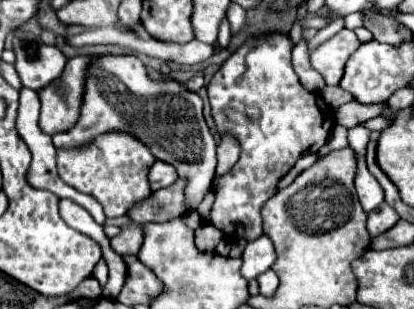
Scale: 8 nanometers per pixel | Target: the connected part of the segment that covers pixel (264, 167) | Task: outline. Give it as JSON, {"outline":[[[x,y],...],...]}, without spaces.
{"outline":[[[271,31],[259,37],[249,37],[231,57],[221,65],[207,85],[211,115],[217,133],[231,135],[239,147],[239,161],[221,177],[213,177],[213,207],[207,223],[223,231],[229,243],[239,239],[253,241],[263,235],[261,207],[277,193],[277,185],[295,165],[295,161],[315,147],[321,149],[329,131],[335,125],[333,111],[313,91],[307,91],[291,65],[291,37],[289,33]]]}

